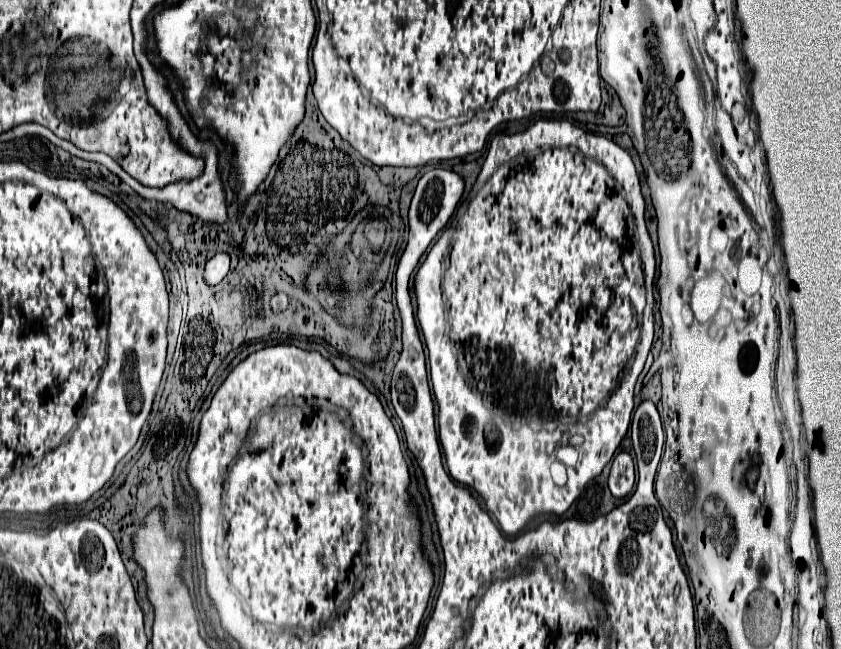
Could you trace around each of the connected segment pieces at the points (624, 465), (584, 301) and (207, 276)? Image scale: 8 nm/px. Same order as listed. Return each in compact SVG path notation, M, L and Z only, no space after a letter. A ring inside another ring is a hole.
M620 451L614 461L612 461L612 469L610 469L610 479L608 479L608 487L610 493L616 499L628 497L632 493L634 487L634 461L630 457L630 453Z
M542 119L542 121L534 123L524 133L518 133L518 135L512 135L512 137L498 135L490 145L490 153L488 153L490 159L486 157L486 163L482 167L480 177L490 177L492 171L496 171L496 173L488 179L488 183L476 193L476 197L466 207L456 211L456 219L454 219L456 225L446 229L442 233L442 237L434 243L434 247L430 249L426 261L422 263L422 267L418 269L418 275L416 275L418 321L420 321L420 329L422 329L426 345L428 345L430 377L432 377L434 397L436 397L436 403L438 403L438 433L440 433L440 443L442 443L444 453L446 453L446 463L448 463L450 475L452 475L454 481L458 481L466 487L472 487L484 499L484 505L488 505L486 509L494 515L494 519L498 521L500 529L506 535L518 535L526 527L526 523L536 515L544 515L544 513L562 515L574 503L574 499L582 493L586 483L602 473L604 465L612 459L622 437L626 435L630 419L632 419L632 409L635 407L634 399L632 399L635 396L634 388L638 373L644 367L646 355L648 355L650 345L652 345L652 335L654 335L654 327L652 327L654 317L652 317L652 313L644 311L646 291L644 291L642 265L644 265L644 269L654 271L656 259L654 259L654 245L650 241L650 235L648 235L648 229L646 229L646 223L644 223L644 197L640 193L640 179L638 179L638 185L634 185L632 177L622 177L624 165L622 165L622 161L618 161L618 155L620 155L620 149L606 151L604 155L600 153L604 165L616 177L616 179L612 179L612 175L608 175L608 169L596 159L594 145L588 145L586 133L582 129L570 125L568 121L544 121ZM616 181L624 181L624 191L626 191L628 203L624 199L624 191L620 191L620 187L616 187ZM632 215L634 215L634 223L636 223L636 231L638 231L640 255L636 251L636 241L628 233L628 225L632 225ZM498 405L510 405L510 415L500 413ZM494 409L496 409L496 413L500 413L502 421L512 425L514 429L524 425L524 423L554 429L562 423L576 423L580 419L580 415L588 415L588 421L582 425L584 443L580 445L580 461L578 461L576 467L568 469L568 483L564 487L556 487L552 483L550 473L548 473L548 455L546 453L530 453L530 457L526 453L524 459L516 459L516 457L512 457L516 453L510 453L512 451L510 443L486 441L484 429L494 419Z
M216 253L206 265L204 265L204 281L206 285L218 285L226 273L228 273L228 265L230 265L230 257L226 253Z

